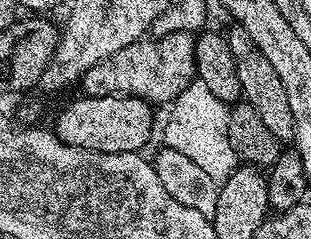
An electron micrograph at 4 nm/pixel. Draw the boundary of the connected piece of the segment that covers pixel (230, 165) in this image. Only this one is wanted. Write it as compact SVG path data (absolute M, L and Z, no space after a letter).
M197 81L188 84L178 94L169 111L165 146L184 153L184 157L192 157L192 161L196 161L196 165L200 165L204 173L209 175L225 177L233 173L236 156L232 149L232 141L228 141L230 107L224 101L220 101L220 97L215 97L208 85Z

